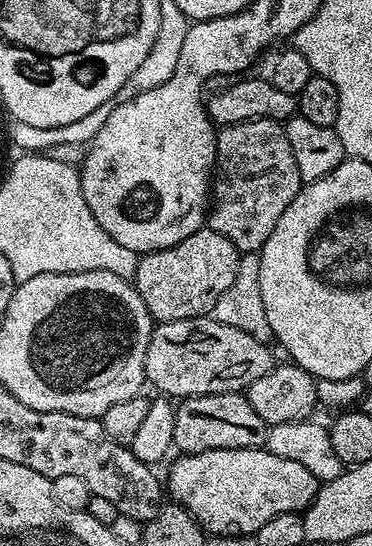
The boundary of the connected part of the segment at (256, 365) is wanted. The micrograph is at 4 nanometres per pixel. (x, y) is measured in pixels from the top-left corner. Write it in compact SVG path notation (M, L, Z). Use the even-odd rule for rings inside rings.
M212 317L157 324L144 357L147 384L174 401L197 395L243 392L275 365L269 344Z

